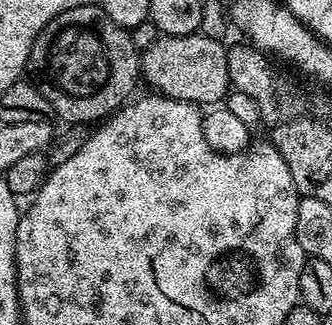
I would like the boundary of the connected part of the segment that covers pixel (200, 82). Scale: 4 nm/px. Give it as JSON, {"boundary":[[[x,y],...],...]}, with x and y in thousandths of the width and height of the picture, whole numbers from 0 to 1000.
{"boundary":[[[593,95],[578,105],[554,105],[545,114],[473,111],[473,126],[422,169],[422,218],[437,252],[461,262],[467,283],[488,298],[566,311],[593,329],[651,329],[666,320],[693,283],[687,209],[681,175],[687,151],[672,123],[648,126]]]}

